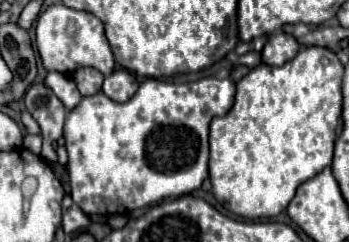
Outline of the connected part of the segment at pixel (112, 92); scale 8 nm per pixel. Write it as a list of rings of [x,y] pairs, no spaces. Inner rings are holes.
[[[116,69],[110,77],[104,79],[102,91],[112,101],[124,103],[124,101],[128,101],[138,91],[138,85],[140,83],[138,83],[138,79],[132,73],[128,73],[126,69]]]

